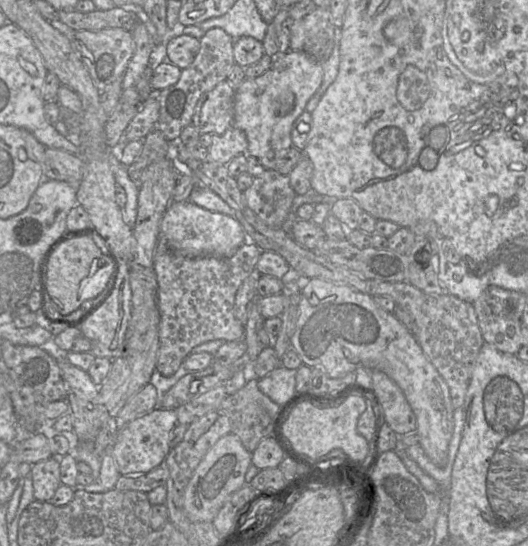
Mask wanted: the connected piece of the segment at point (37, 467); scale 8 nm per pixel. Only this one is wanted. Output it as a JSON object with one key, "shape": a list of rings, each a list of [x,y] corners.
{"shape":[[[52,456],[32,465],[30,475],[33,483],[34,500],[50,501],[61,485],[59,458],[61,457]]]}

